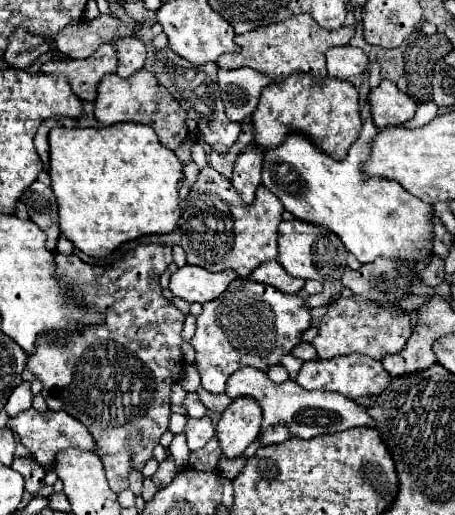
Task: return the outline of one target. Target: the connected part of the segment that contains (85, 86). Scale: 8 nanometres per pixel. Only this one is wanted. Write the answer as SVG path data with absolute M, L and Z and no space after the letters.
M106 43L88 59L66 59L66 61L46 61L40 67L44 75L64 75L72 91L82 99L92 103L96 99L96 87L100 79L108 73L116 73L116 49Z

